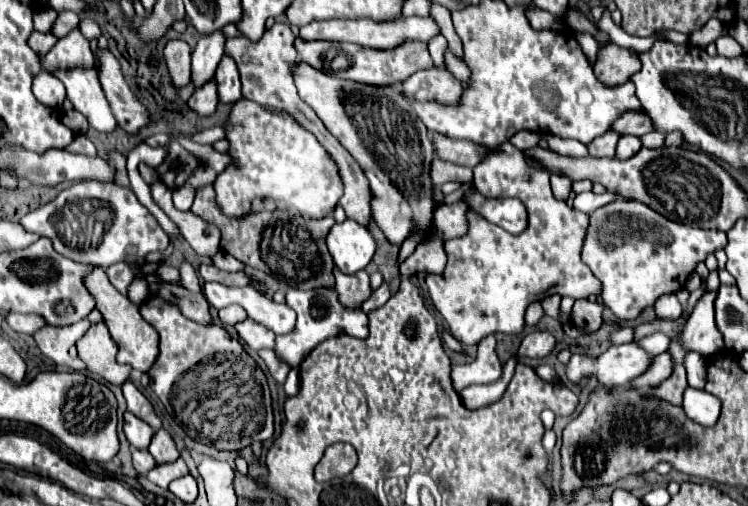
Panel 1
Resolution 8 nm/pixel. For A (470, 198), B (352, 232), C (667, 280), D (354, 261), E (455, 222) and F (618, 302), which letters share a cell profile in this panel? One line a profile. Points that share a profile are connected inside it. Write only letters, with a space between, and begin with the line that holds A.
A
B D
C F
E

